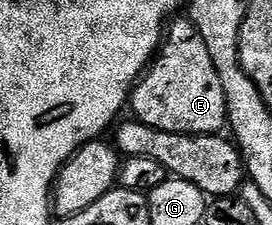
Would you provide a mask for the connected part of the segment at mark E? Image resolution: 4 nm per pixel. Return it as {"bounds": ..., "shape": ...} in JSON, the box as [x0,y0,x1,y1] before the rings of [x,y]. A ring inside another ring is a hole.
{"bounds":[128,18,228,136],"shape":[[[188,18],[178,19],[169,21],[162,47],[158,49],[150,67],[134,85],[128,108],[129,111],[134,111],[131,112],[133,119],[140,124],[147,124],[149,128],[181,136],[212,136],[221,133],[228,124],[224,86],[220,86],[220,74],[216,66],[212,66],[212,54],[208,54],[208,46],[204,46],[204,38],[200,38],[196,26]]]}

